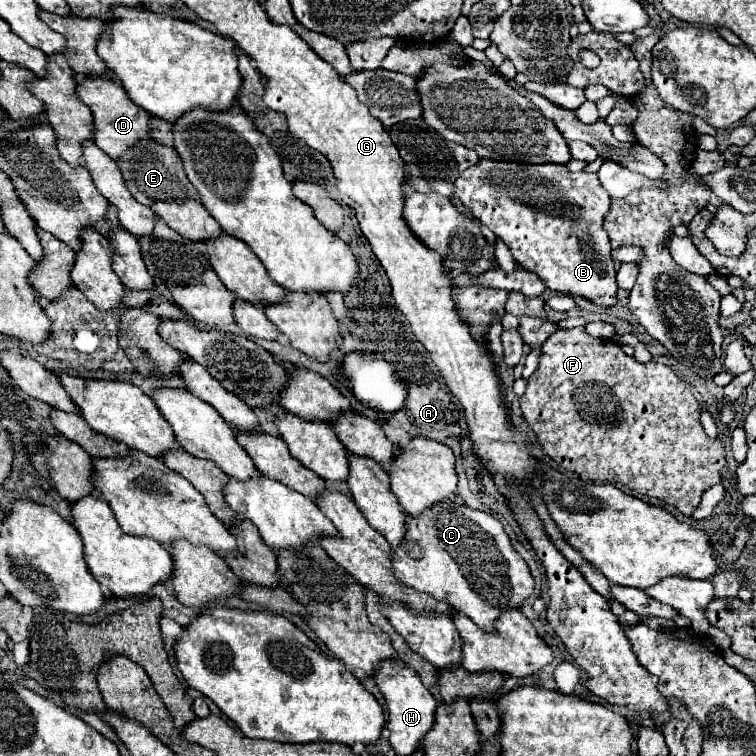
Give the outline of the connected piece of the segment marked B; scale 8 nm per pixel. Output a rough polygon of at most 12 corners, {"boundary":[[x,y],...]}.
{"boundary":[[480,159],[454,195],[548,289],[616,303],[596,173]]}

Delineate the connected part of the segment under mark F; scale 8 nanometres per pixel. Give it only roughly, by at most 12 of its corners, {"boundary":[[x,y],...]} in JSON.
{"boundary":[[584,327],[520,409],[544,453],[684,515],[724,443],[670,367]]}

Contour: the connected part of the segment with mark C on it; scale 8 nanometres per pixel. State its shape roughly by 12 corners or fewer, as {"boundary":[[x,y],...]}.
{"boundary":[[456,501],[408,517],[404,585],[490,633],[534,591],[502,523]]}

